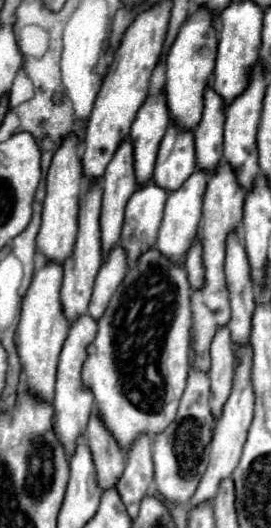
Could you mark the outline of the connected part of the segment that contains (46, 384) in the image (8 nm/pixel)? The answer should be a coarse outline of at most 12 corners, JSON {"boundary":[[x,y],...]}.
{"boundary":[[62,264],[38,268],[16,328],[26,386],[54,398]]}

